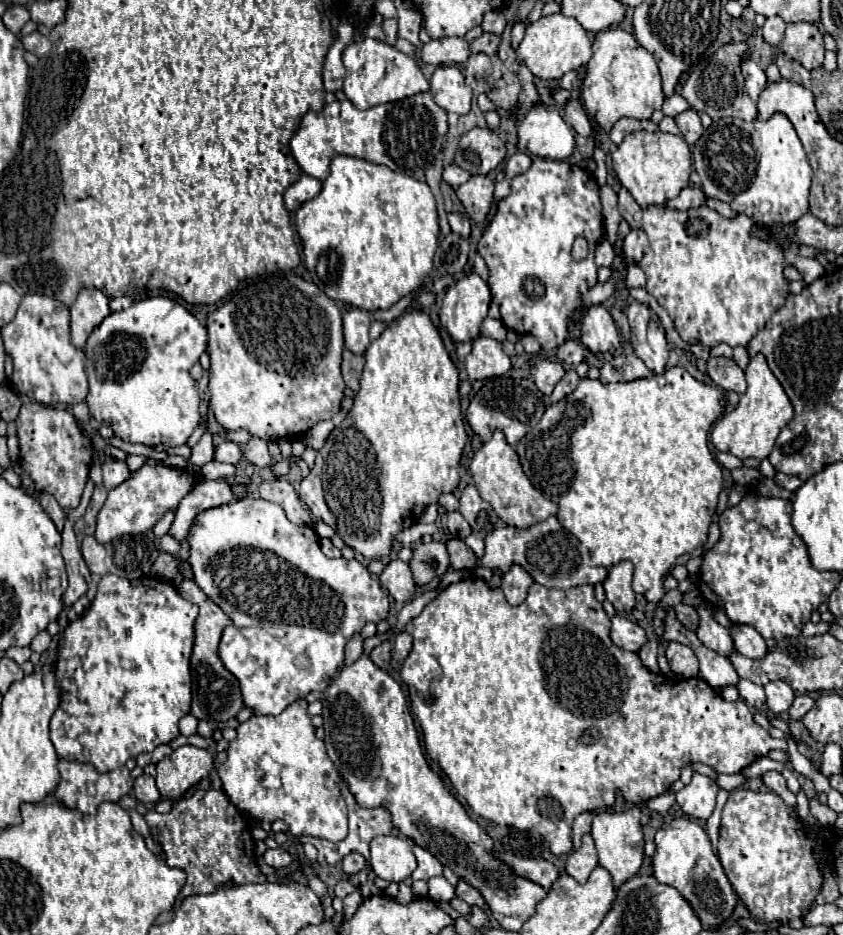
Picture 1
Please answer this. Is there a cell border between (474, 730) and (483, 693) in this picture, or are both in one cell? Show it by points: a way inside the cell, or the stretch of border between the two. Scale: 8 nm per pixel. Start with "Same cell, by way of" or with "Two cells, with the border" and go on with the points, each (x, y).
Same cell, by way of (486, 723)

